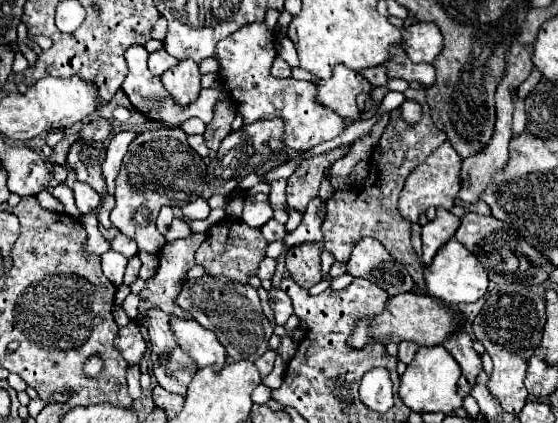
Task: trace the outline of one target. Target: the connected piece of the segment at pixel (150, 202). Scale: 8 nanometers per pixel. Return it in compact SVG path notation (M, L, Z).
M161 128L145 130L135 136L123 158L121 172L117 176L115 188L115 208L111 212L111 222L125 236L133 238L139 250L157 254L165 246L165 236L159 234L155 220L161 206L185 206L195 202L203 194L205 186L205 162L187 144L187 134L181 128Z

